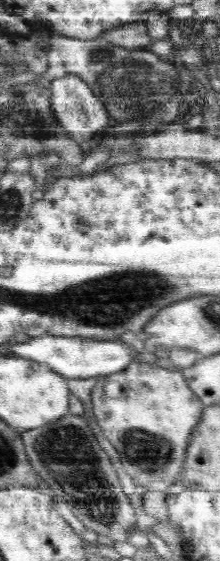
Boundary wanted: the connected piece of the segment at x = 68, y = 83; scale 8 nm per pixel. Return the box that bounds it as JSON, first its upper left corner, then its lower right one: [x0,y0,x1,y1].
[50,75,110,143]

